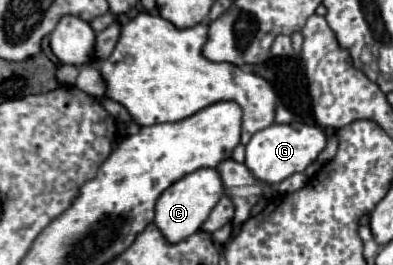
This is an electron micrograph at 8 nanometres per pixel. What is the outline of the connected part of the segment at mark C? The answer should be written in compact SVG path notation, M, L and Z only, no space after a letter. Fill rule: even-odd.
M198 168L190 174L186 174L184 178L180 178L178 182L174 182L170 188L166 188L158 202L156 202L156 216L154 216L154 224L160 228L160 232L164 234L164 238L168 242L180 242L184 238L188 238L190 234L194 234L204 220L208 218L210 210L218 204L218 200L222 198L222 180L218 180L218 170L216 168Z

